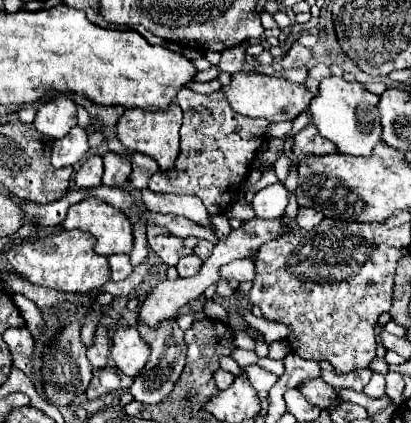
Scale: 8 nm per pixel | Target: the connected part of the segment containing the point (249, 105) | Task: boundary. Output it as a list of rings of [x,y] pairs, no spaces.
[[[237,72],[233,74],[233,80],[229,86],[223,88],[229,104],[233,110],[237,110],[243,116],[249,118],[265,118],[269,122],[283,122],[283,120],[293,120],[301,112],[309,108],[309,102],[313,94],[303,86],[303,84],[293,84],[289,80],[273,78],[273,76],[263,76],[255,72]]]

